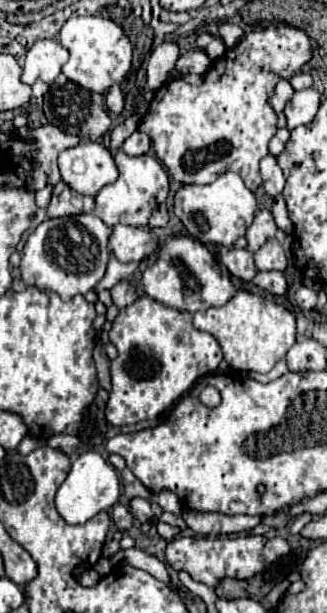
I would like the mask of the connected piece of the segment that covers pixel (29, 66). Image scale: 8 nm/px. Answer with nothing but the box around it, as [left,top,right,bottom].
[21,40,69,84]

